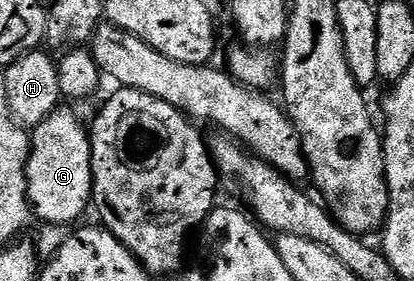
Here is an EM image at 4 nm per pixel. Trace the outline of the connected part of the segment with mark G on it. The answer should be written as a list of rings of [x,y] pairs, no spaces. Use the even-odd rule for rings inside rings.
[[[65,107],[56,108],[45,121],[32,128],[24,166],[27,202],[41,223],[68,226],[90,208],[92,197],[91,140],[78,117]]]

